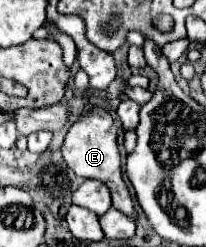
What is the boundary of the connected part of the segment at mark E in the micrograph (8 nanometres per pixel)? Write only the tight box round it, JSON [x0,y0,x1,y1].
[61,108,137,218]

